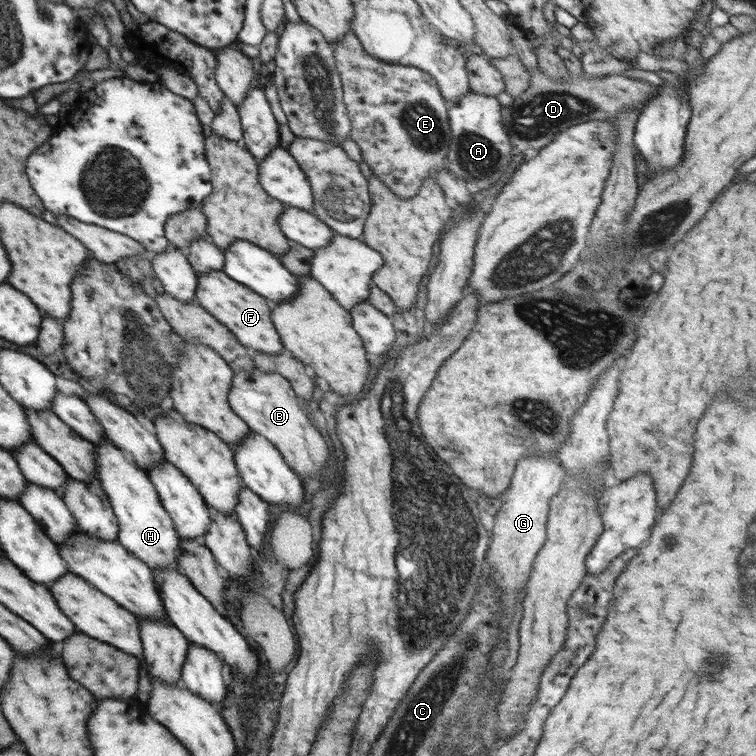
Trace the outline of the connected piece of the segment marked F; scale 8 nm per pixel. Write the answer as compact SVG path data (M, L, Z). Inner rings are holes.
M223 271L208 272L197 276L198 286L196 298L199 305L205 308L218 322L224 323L238 342L247 349L270 356L278 356L284 352L284 346L278 331L272 324L272 304L260 293L229 278Z

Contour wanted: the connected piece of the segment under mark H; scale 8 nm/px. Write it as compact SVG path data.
M102 439L95 444L95 463L98 484L104 490L116 515L119 533L117 540L128 552L135 554L152 570L176 569L179 559L179 537L175 524L162 506L148 473L133 461L133 456Z

